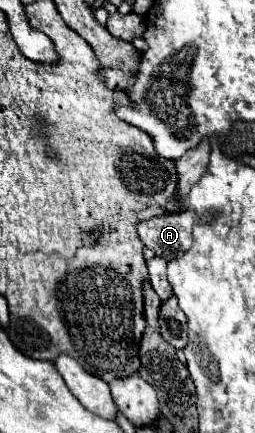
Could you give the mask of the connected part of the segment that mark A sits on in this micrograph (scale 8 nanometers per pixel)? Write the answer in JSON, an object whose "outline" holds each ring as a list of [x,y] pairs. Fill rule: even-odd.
{"outline":[[[184,211],[178,215],[166,213],[140,223],[138,235],[142,243],[152,249],[158,257],[172,261],[190,249],[192,227],[196,223],[200,223],[200,217],[194,211]]]}

